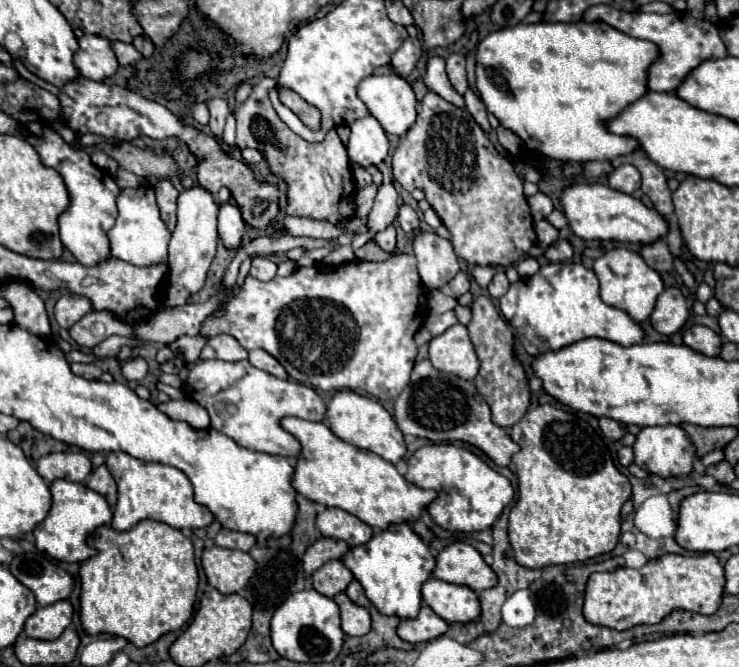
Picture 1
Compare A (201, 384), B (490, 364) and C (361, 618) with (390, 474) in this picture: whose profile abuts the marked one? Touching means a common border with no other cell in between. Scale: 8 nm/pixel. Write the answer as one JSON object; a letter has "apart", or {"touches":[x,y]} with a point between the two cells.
{"A":{"touches":[294,435]},"B":"apart","C":"apart"}

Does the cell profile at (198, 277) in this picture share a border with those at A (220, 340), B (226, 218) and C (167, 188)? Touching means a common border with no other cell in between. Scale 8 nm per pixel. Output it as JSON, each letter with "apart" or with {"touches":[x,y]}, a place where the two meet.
{"A":"apart","B":{"touches":[217,223]},"C":{"touches":[175,212]}}

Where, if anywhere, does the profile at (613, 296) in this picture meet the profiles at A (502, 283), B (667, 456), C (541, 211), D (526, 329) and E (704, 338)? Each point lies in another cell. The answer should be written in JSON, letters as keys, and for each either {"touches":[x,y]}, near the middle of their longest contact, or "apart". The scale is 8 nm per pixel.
{"A":"apart","B":"apart","C":"apart","D":{"touches":[607,303]},"E":"apart"}

